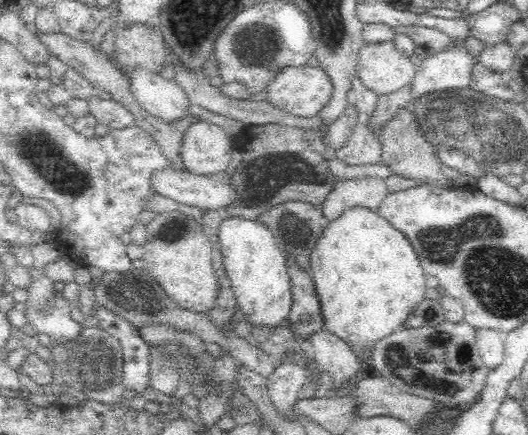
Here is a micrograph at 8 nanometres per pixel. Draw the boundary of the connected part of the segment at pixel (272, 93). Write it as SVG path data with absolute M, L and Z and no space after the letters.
M308 64L300 67L285 68L267 88L267 97L270 102L280 110L286 111L291 115L304 118L314 118L321 114L322 109L326 108L333 98L334 83L330 75L320 66Z

